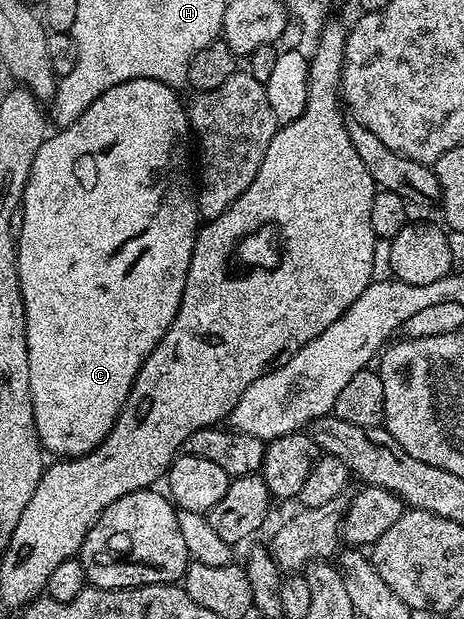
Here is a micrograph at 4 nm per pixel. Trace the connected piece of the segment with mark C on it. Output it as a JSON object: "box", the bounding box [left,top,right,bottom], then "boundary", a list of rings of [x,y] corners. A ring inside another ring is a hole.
{"box":[16,79,198,459],"boundary":[[[131,79],[125,83],[114,85],[110,89],[106,89],[106,93],[102,93],[102,97],[98,97],[98,101],[94,101],[90,105],[90,109],[86,109],[86,113],[82,113],[82,117],[78,117],[78,121],[74,121],[69,127],[59,128],[55,133],[49,134],[44,140],[42,149],[38,149],[38,157],[34,157],[34,165],[30,169],[30,177],[26,181],[26,189],[24,190],[24,198],[22,200],[22,214],[18,219],[18,238],[16,240],[16,268],[18,269],[18,277],[20,278],[20,288],[22,289],[22,297],[24,298],[24,308],[26,309],[26,345],[30,353],[30,393],[34,397],[34,421],[38,429],[38,437],[43,445],[45,452],[56,454],[56,457],[65,459],[77,459],[79,455],[85,455],[94,450],[94,448],[104,440],[112,431],[113,425],[118,421],[120,411],[126,405],[126,397],[130,393],[130,389],[134,385],[134,381],[138,377],[138,369],[142,369],[142,365],[146,361],[146,357],[150,357],[150,353],[158,345],[158,341],[162,341],[162,337],[166,333],[166,329],[170,329],[170,325],[174,321],[174,317],[180,308],[182,301],[182,293],[186,285],[186,277],[190,269],[190,261],[192,260],[192,250],[196,244],[196,233],[198,230],[198,212],[196,210],[196,197],[194,187],[188,184],[188,143],[190,147],[190,124],[188,122],[188,112],[185,104],[180,104],[177,88],[168,87],[162,81],[154,81],[153,79]]]}

